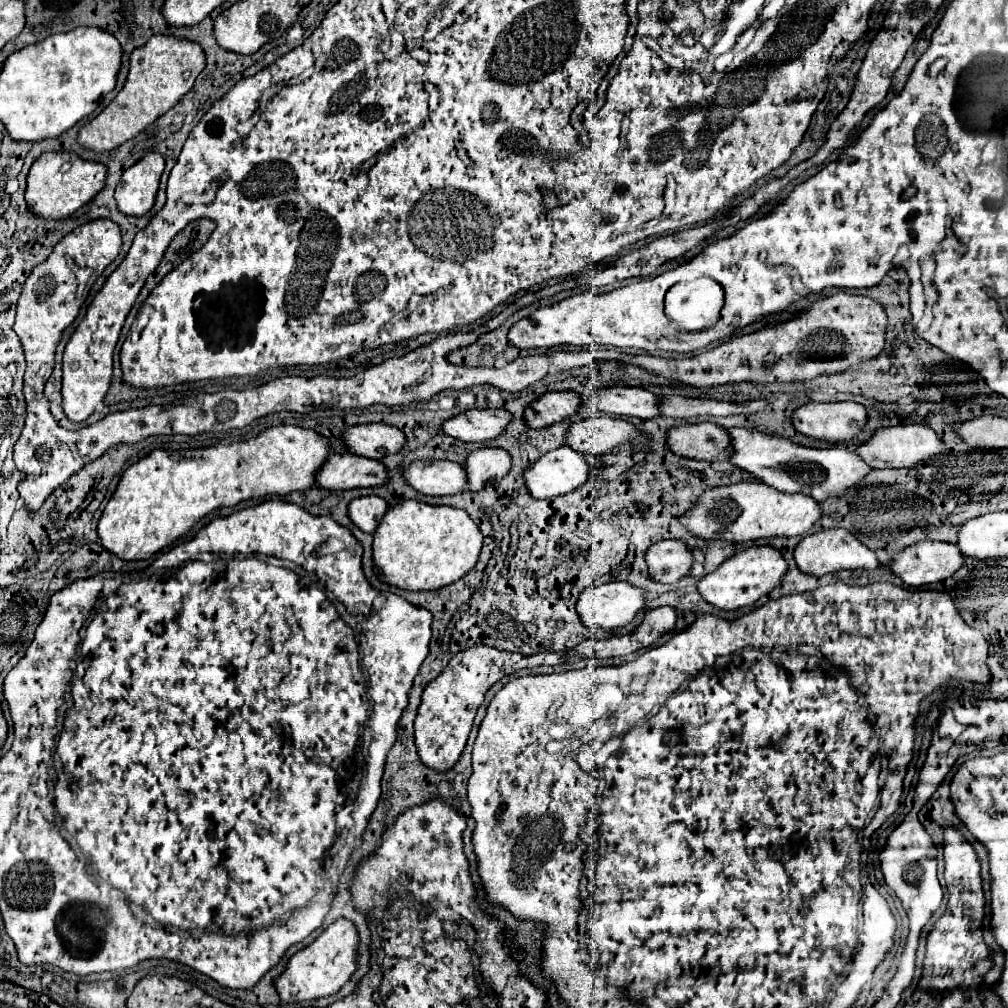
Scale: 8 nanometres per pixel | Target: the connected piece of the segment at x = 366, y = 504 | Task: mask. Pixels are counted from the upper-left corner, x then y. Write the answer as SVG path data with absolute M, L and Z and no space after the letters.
M361 496L351 500L351 504L347 506L347 514L355 526L371 534L385 516L387 508L387 502L379 496Z

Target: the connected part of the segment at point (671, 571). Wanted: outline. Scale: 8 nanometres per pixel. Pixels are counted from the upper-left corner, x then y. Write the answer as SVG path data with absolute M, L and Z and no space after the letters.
M661 540L645 552L649 576L655 582L673 584L681 576L689 574L693 564L691 550L681 540Z

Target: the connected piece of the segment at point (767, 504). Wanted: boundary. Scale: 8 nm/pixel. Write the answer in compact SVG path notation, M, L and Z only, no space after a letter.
M747 482L705 490L697 504L681 516L681 524L697 538L747 542L771 536L805 536L813 530L819 518L819 504L813 502L811 496L785 494L759 482Z

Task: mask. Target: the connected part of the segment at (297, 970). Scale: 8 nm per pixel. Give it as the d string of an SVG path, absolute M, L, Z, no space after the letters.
M335 920L329 928L323 930L323 934L313 940L309 946L293 954L287 962L287 968L281 976L273 980L275 990L283 1002L301 1002L301 1000L313 1000L321 996L335 994L355 972L357 964L357 930L349 920Z

